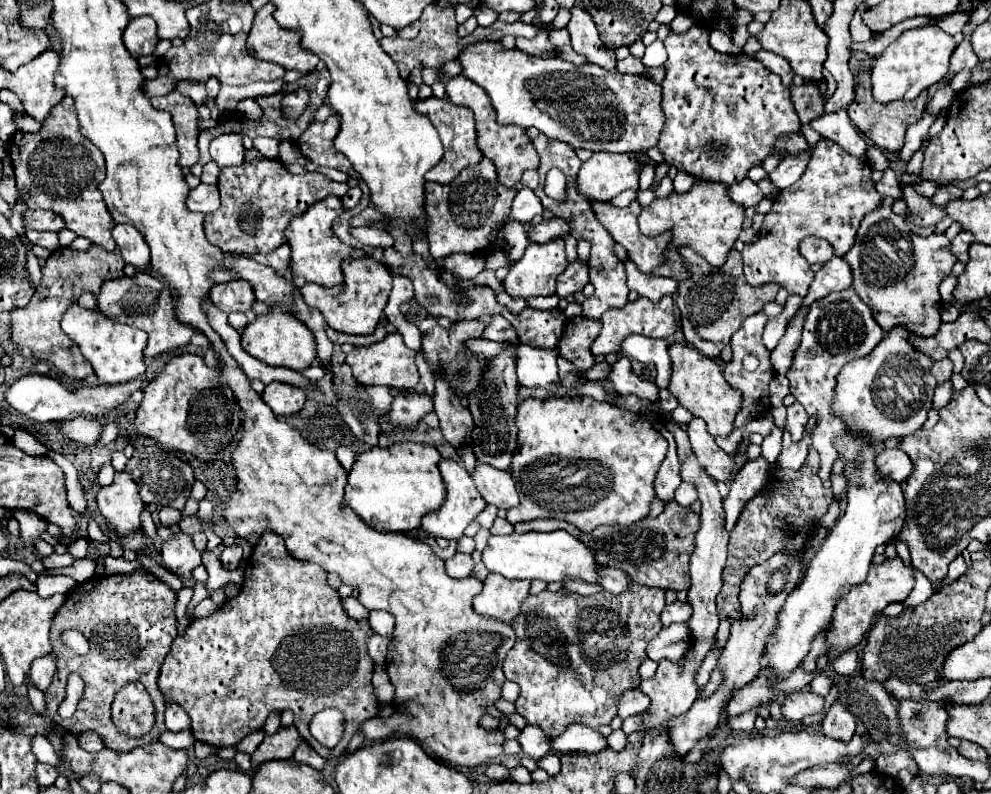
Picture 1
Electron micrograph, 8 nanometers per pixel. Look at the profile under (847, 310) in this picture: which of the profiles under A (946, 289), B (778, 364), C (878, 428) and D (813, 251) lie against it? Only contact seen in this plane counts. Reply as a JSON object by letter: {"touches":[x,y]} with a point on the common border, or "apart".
{"A":"apart","B":{"touches":[799,342]},"C":{"touches":[839,374]},"D":"apart"}

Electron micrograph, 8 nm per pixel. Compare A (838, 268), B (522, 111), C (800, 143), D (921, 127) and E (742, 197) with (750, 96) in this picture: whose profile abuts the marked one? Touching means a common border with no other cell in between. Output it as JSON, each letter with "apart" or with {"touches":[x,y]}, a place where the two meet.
{"A":"apart","B":{"touches":[663,115]},"C":{"touches":[783,136]},"D":"apart","E":{"touches":[738,182]}}

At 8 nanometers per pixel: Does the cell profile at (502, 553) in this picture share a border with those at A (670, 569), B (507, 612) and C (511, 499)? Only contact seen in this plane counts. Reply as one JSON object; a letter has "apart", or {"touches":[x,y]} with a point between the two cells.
{"A":{"touches":[592,550]},"B":{"touches":[508,577]},"C":"apart"}

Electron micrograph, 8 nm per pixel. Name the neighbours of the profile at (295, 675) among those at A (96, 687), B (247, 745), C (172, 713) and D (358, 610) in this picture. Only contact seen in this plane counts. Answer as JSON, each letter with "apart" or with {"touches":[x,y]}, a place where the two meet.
{"A":{"touches":[159,672]},"B":{"touches":[247,734]},"C":{"touches":[184,710]},"D":{"touches":[349,615]}}

